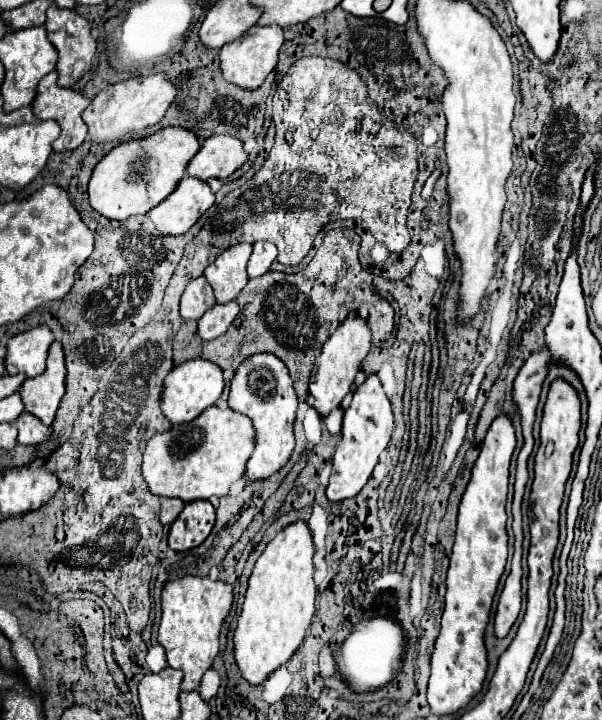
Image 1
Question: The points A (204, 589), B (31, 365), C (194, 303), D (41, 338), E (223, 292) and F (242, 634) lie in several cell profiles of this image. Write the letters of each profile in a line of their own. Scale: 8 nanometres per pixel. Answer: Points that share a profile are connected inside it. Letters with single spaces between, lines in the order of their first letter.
A
B D
C
E
F

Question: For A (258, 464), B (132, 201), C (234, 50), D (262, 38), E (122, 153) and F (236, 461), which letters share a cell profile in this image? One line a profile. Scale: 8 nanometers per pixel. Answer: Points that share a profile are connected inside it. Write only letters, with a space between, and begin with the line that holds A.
A
B E
C D
F

